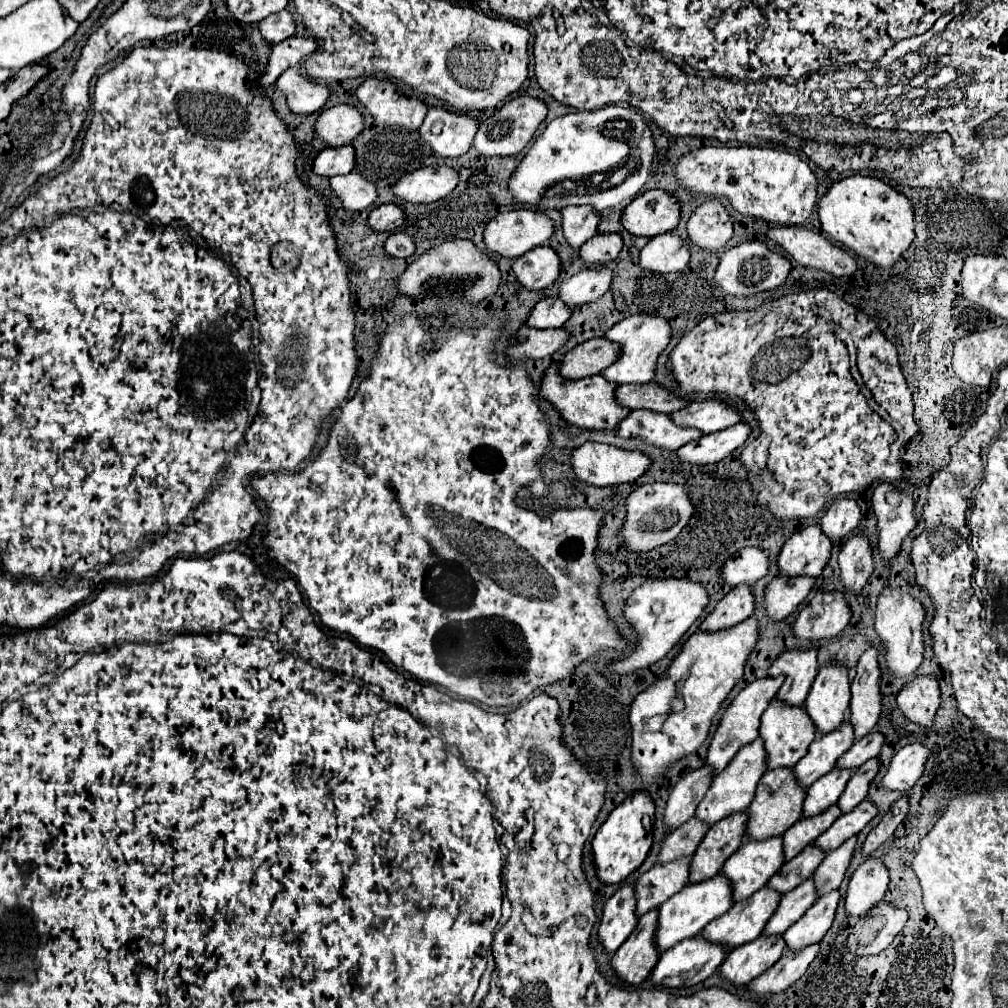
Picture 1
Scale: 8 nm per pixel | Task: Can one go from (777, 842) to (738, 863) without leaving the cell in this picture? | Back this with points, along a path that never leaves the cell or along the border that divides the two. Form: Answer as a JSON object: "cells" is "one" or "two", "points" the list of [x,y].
{"cells":"one","points":[[759,850]]}

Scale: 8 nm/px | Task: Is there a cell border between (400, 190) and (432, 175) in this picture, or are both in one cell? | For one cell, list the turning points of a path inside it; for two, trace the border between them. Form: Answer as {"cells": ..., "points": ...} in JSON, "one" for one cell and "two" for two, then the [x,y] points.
{"cells":"one","points":[[416,184]]}

